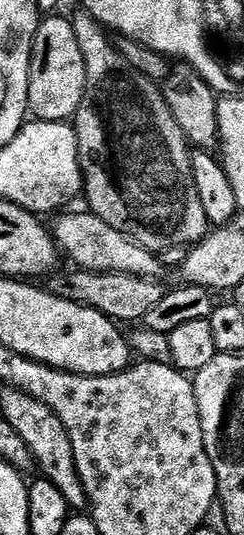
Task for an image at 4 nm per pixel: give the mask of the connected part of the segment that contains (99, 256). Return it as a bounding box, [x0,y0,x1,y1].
[51,210,167,281]

